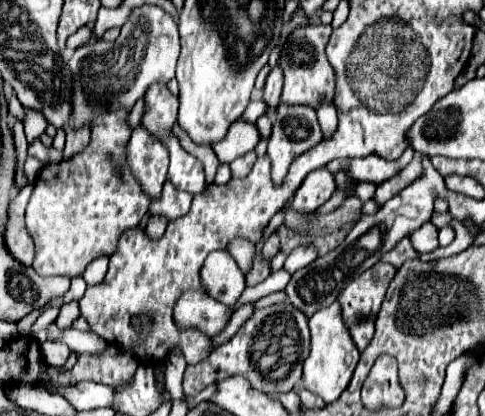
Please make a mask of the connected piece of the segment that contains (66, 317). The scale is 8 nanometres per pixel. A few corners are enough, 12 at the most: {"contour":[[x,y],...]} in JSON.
{"contour":[[72,302],[62,306],[56,324],[66,330],[72,326]]}

